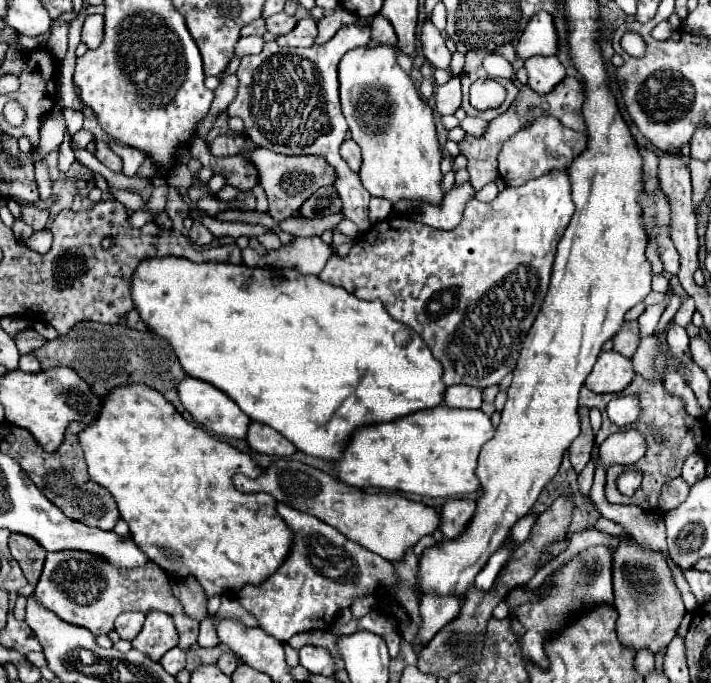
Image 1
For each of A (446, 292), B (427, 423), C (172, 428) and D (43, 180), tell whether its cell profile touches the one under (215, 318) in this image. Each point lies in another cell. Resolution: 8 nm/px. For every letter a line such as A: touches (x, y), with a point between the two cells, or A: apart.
A: touches (393, 318)
B: touches (383, 423)
C: apart
D: apart

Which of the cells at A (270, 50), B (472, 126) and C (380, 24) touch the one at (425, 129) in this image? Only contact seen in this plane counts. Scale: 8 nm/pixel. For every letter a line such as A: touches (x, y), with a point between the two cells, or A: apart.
A: touches (338, 85)
B: apart
C: touches (386, 45)

